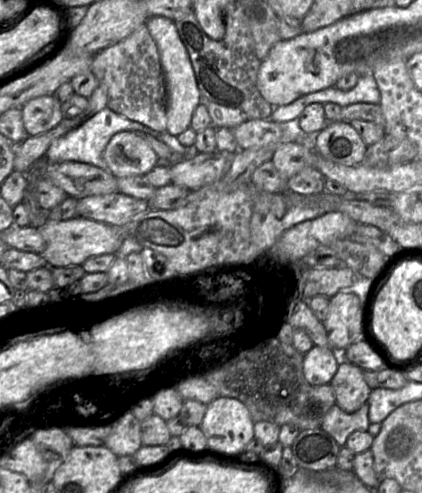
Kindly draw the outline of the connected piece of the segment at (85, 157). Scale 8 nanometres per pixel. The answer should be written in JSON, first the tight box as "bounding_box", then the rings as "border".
{"bounding_box":[45,106,152,167],"border":[[[106,106],[97,114],[85,120],[79,127],[52,142],[47,150],[45,159],[51,164],[75,161],[97,167],[104,167],[103,152],[105,147],[110,139],[121,131],[134,131],[152,134],[152,130],[148,129],[147,126],[130,120],[125,116],[112,111],[108,106]]]}

